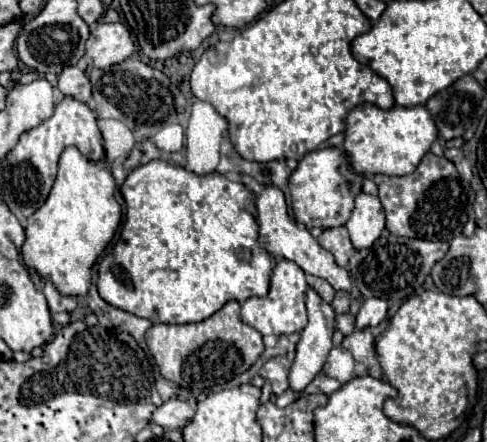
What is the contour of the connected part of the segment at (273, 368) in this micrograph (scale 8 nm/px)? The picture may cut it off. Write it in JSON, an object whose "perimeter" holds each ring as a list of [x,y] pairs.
{"perimeter":[[[275,356],[263,364],[263,370],[259,370],[259,376],[271,382],[273,394],[283,394],[289,388],[289,368],[291,368],[291,362],[285,356]]]}

